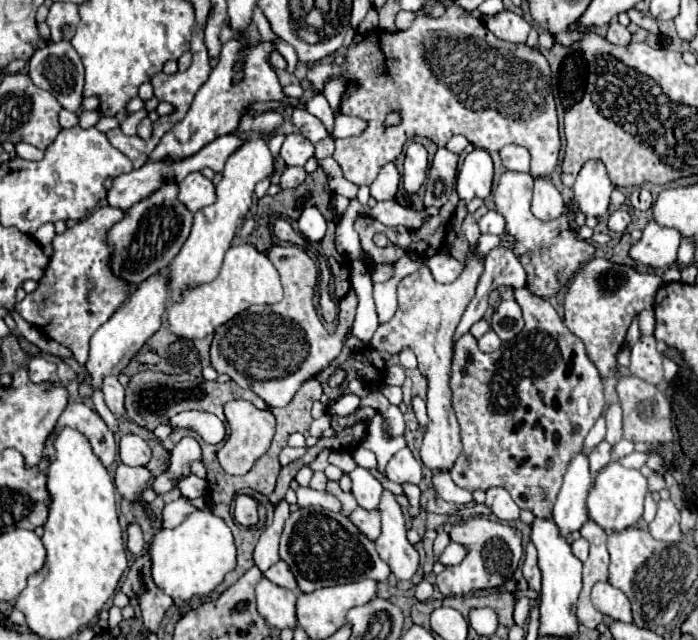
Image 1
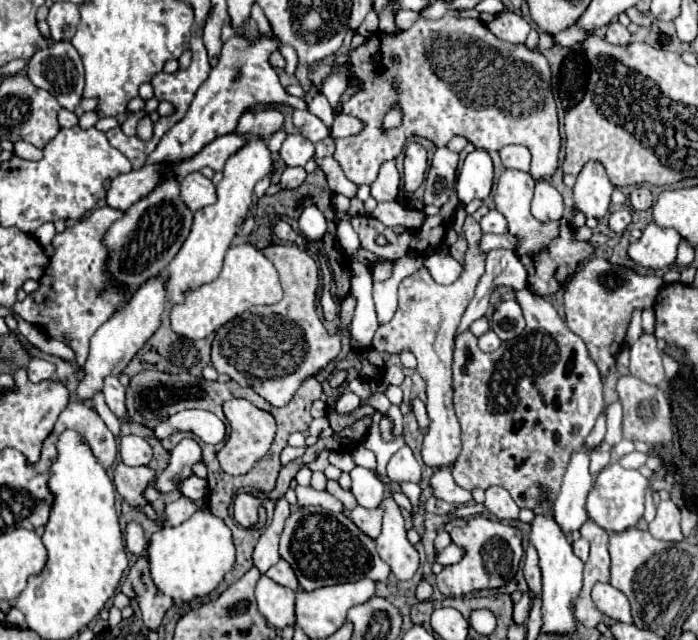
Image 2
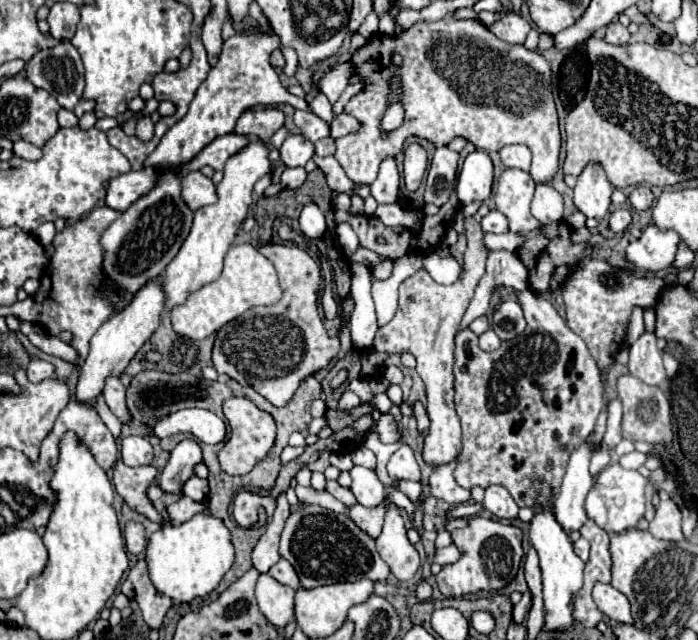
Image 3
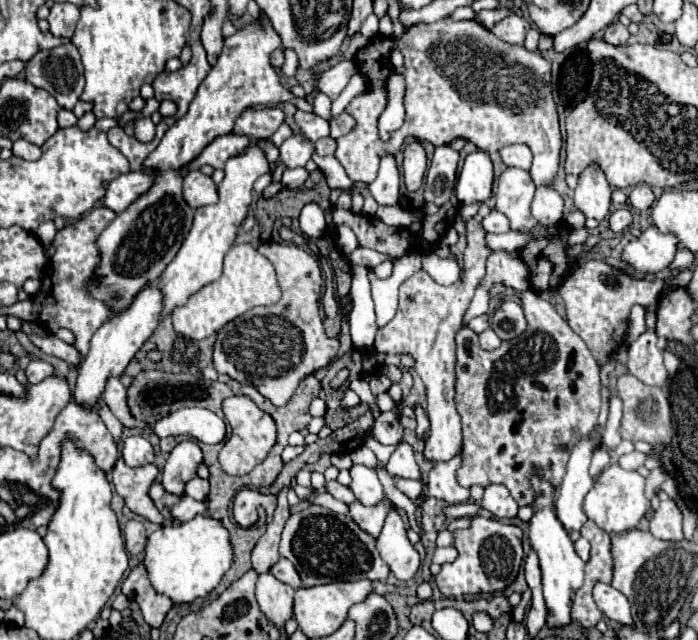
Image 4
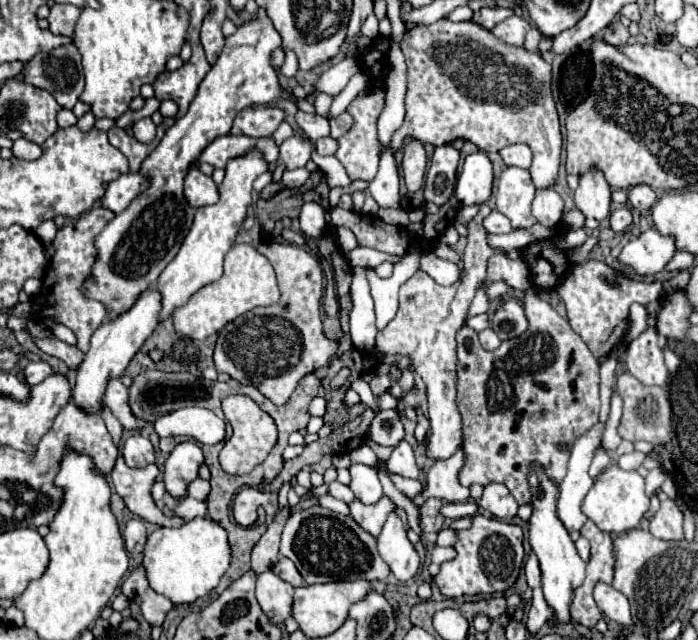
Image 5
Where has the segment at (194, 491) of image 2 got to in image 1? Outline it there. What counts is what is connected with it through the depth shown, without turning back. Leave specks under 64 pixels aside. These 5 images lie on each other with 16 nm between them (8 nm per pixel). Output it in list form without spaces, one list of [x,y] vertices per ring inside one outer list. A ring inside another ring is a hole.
[[[188,474],[188,476],[184,476],[184,478],[178,480],[178,488],[180,488],[182,496],[196,498],[196,496],[204,496],[208,492],[208,482],[204,478]]]

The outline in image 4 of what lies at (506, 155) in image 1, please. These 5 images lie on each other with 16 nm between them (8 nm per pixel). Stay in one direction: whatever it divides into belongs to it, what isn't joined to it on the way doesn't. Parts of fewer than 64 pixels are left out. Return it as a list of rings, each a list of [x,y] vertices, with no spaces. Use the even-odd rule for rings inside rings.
[[[512,144],[512,146],[504,146],[500,150],[502,162],[506,166],[512,168],[522,168],[522,170],[530,170],[530,162],[532,162],[532,152],[528,146],[524,144]]]

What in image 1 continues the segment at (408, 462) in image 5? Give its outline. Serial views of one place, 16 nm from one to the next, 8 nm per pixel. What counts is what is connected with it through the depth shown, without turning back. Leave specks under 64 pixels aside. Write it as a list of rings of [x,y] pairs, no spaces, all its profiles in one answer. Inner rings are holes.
[[[402,448],[386,464],[386,476],[396,484],[420,484],[422,466],[408,448]]]

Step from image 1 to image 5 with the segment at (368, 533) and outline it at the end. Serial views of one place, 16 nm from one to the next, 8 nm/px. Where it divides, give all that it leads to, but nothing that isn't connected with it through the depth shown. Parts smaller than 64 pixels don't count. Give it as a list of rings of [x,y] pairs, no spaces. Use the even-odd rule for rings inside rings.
[[[384,496],[380,502],[376,502],[372,506],[366,506],[366,504],[360,504],[360,500],[354,500],[350,504],[350,516],[358,522],[360,528],[370,532],[372,536],[378,536],[384,526],[384,520],[388,518],[388,512],[392,512],[392,508],[396,508],[396,506],[388,496]]]

